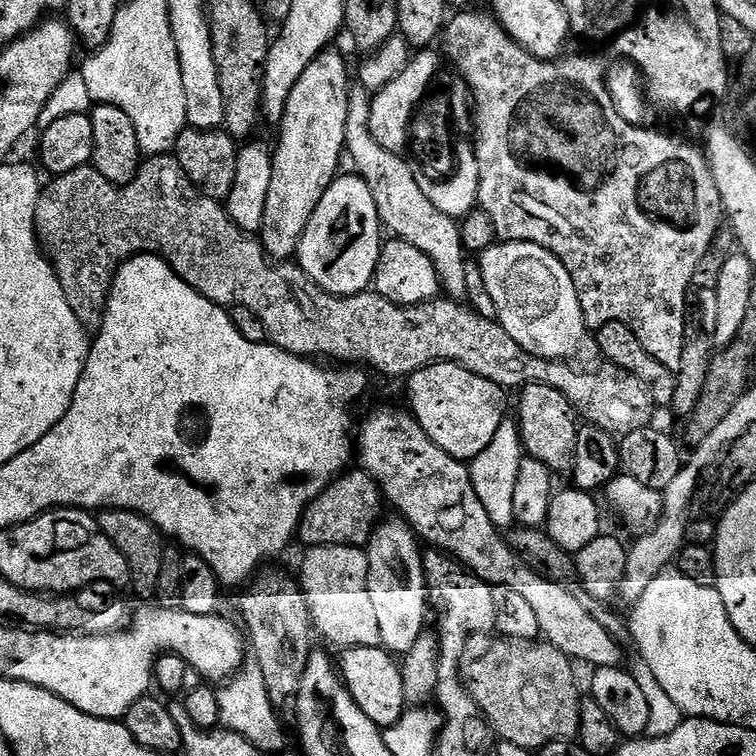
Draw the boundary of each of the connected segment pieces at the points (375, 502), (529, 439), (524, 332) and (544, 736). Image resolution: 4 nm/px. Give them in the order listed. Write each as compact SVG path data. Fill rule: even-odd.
M353 470L345 471L343 474L336 477L335 480L332 481L332 485L328 487L328 489L321 494L318 498L314 498L314 502L312 505L305 510L304 517L300 520L300 530L298 533L299 543L308 544L307 547L309 549L313 548L350 548L353 546L364 546L367 545L368 541L372 538L372 533L377 524L381 523L382 515L380 516L380 504L382 505L382 493L378 485L374 483L371 478L369 478L365 472L362 470L355 470L356 472L352 472Z
M530 383L519 391L520 404L516 418L525 453L542 462L553 472L567 471L575 457L578 417L570 402L558 390L541 383Z
M503 241L479 253L478 263L494 301L497 323L518 346L547 360L592 364L599 359L600 347L587 327L577 288L559 256L536 243Z
M540 638L499 639L490 641L481 656L465 659L462 665L464 685L493 733L501 741L529 750L545 748L551 740L579 737L582 693L572 673L573 661Z

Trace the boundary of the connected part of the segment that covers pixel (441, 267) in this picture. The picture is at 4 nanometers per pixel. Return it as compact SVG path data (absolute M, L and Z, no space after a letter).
M359 86L353 87L348 94L348 109L346 110L346 138L344 139L344 147L346 149L347 159L352 159L356 163L355 171L366 182L366 186L370 186L370 194L374 194L374 202L378 206L378 214L380 215L381 225L388 226L392 224L392 228L399 239L410 242L410 246L418 246L418 250L422 250L422 254L426 254L426 258L430 258L430 262L434 262L434 268L438 270L438 278L443 295L449 300L467 301L466 294L466 266L469 261L466 259L466 251L460 237L461 225L455 219L442 213L438 207L426 198L422 189L418 186L418 180L415 177L417 169L407 164L405 158L399 152L391 152L385 150L383 146L378 146L378 142L374 142L374 134L370 134L368 127L370 126L370 114L372 113L372 96Z

